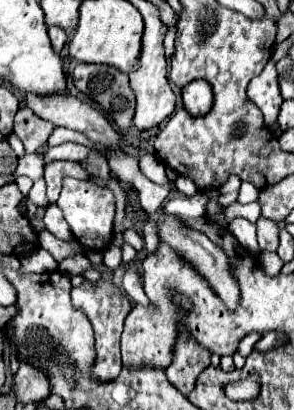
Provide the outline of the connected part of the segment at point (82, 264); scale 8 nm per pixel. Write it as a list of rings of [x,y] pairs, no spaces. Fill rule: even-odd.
[[[76,251],[76,253],[72,253],[70,257],[64,259],[64,263],[58,267],[58,271],[60,271],[60,273],[68,271],[68,277],[74,277],[74,275],[84,273],[84,271],[90,269],[90,267],[92,267],[92,263],[86,259],[86,255],[84,255],[82,251]]]

